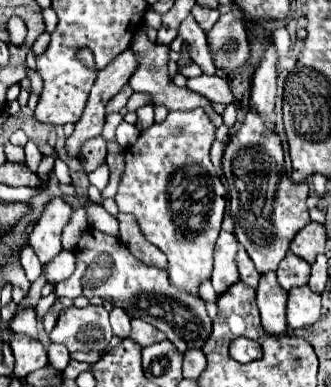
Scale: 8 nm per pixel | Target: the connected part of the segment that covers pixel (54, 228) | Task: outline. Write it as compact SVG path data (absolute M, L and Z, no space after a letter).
M54 198L46 206L38 226L30 234L30 246L34 248L40 260L52 260L62 252L60 238L62 238L64 226L70 220L70 214L72 214L72 208L66 202L62 202L62 198Z

